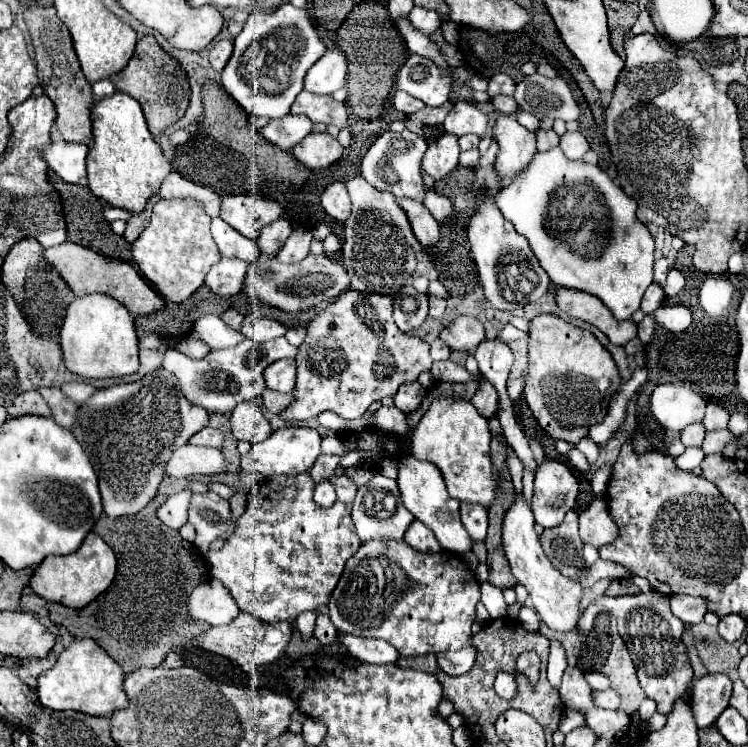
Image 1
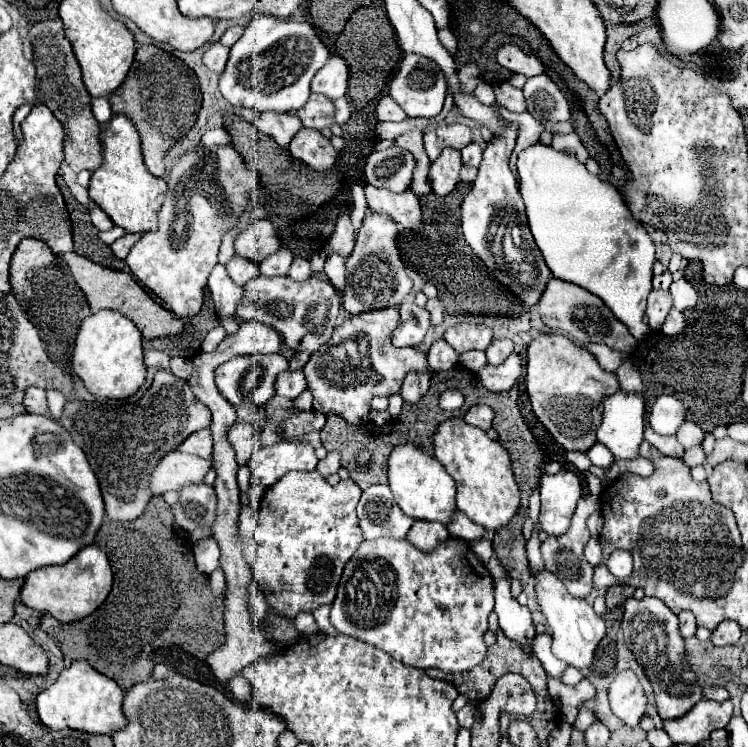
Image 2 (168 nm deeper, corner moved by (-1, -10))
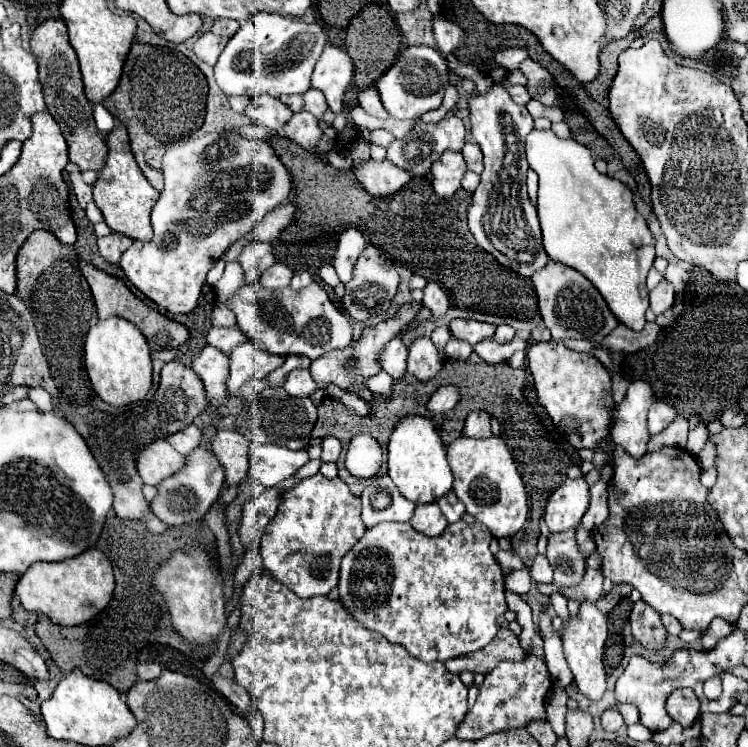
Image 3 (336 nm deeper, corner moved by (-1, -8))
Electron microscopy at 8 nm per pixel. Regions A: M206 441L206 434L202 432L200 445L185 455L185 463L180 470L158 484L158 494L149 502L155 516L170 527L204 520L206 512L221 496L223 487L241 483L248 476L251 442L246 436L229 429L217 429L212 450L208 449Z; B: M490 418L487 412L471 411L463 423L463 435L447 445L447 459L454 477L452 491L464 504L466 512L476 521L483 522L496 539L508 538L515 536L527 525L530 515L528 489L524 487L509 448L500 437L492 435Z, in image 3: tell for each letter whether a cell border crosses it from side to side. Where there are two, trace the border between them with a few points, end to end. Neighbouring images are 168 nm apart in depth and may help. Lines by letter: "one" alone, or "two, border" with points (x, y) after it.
A: two, border (213, 450), (223, 469), (225, 485)
B: two, border (492, 435), (485, 438), (463, 436)

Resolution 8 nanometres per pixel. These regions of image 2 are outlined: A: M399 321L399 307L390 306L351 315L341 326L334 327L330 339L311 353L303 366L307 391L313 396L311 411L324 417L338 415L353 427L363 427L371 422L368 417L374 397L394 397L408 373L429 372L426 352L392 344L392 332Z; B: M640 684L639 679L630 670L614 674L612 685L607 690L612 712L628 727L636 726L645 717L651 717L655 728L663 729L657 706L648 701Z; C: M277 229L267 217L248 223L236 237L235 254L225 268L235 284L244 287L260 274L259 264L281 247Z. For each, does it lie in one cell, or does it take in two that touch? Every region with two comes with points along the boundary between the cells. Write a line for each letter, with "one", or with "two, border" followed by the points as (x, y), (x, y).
A: one
B: one
C: two, border (235, 253), (237, 252), (258, 264)

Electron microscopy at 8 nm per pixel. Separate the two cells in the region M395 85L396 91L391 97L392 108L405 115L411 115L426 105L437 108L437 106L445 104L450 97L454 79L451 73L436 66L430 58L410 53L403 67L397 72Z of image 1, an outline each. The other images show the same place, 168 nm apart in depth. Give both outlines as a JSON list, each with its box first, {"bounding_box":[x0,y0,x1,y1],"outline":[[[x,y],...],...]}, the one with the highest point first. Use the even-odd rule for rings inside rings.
[{"bounding_box":[395,53,454,108],"outline":[[[410,53],[395,78],[396,89],[427,106],[437,108],[445,104],[454,79],[451,73],[436,66],[430,58]]]},{"bounding_box":[391,89,426,115],"outline":[[[396,89],[391,97],[391,105],[394,110],[402,112],[405,115],[414,114],[426,106],[423,102],[412,98],[406,92],[398,89]]]}]

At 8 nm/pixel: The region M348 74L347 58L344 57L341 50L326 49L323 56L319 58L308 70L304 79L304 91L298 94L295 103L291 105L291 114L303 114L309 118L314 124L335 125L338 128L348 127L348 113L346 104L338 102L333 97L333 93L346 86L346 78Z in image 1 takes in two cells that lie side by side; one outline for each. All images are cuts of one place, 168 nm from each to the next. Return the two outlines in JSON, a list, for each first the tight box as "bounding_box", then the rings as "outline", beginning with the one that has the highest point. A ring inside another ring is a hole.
[{"bounding_box":[304,49,348,95],"outline":[[[326,49],[323,56],[319,58],[308,70],[304,79],[304,91],[309,91],[313,94],[319,95],[332,95],[334,92],[346,86],[346,78],[348,74],[348,63],[347,58],[344,57],[341,50],[336,49]]]},{"bounding_box":[291,91,348,128],"outline":[[[302,91],[291,105],[291,114],[303,114],[314,124],[335,125],[338,128],[348,127],[346,104],[335,100],[333,95],[313,94]]]}]

